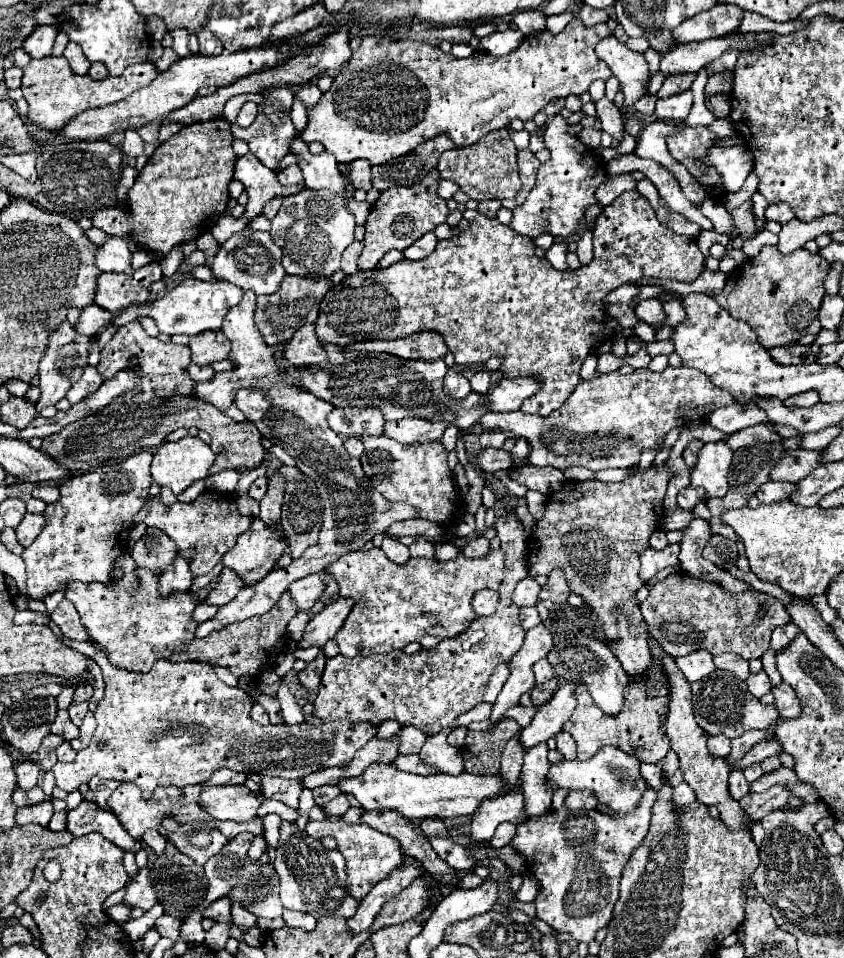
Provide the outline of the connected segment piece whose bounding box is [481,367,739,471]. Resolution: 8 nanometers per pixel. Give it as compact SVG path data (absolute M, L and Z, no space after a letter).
M667 367L661 373L655 373L651 369L635 369L629 375L621 375L619 371L599 375L593 381L581 381L571 397L563 403L561 409L549 413L547 417L539 415L527 415L521 411L511 413L485 413L481 425L487 429L503 429L507 433L513 433L515 437L525 437L531 445L529 463L537 467L557 467L557 469L571 469L571 467L585 467L591 471L609 469L609 467L633 467L639 463L639 457L647 449L659 449L661 441L671 429L687 427L693 423L707 421L707 417L717 409L725 405L737 405L725 389L715 387L705 373L699 373L697 369L689 367Z

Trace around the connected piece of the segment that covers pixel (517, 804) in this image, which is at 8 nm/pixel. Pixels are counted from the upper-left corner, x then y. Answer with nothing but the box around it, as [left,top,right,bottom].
[469,793,525,841]

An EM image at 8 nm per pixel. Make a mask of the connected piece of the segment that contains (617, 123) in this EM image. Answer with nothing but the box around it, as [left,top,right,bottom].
[595,97,623,141]

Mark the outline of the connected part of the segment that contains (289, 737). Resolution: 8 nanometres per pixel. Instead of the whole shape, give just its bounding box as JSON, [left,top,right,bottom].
[51,637,377,797]

